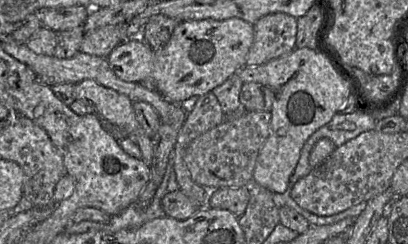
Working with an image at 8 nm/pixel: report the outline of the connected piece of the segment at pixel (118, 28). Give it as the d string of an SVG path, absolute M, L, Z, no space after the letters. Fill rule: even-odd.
M128 23L108 25L84 34L80 51L102 58L109 54L122 42L128 40Z

